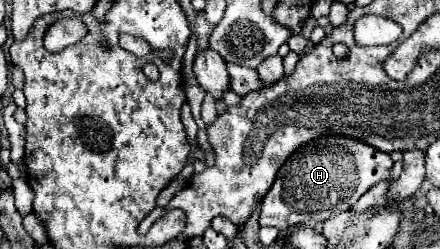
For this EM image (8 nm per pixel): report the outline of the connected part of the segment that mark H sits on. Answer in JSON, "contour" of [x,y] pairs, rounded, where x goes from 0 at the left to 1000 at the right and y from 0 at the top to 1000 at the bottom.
{"contour":[[[732,550],[700,590],[673,606],[645,671],[636,671],[623,743],[595,807],[591,839],[591,912],[618,904],[636,928],[659,904],[700,896],[700,888],[736,888],[777,847],[791,847],[809,823],[809,807],[859,727],[886,711],[895,647],[882,614],[855,606],[832,574],[791,550]]]}

